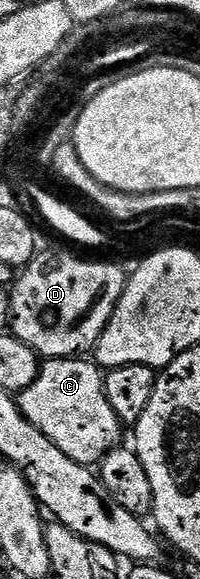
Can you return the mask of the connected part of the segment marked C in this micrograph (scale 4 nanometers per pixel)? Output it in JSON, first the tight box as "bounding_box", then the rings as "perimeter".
{"bounding_box":[17,357,125,465],"perimeter":[[[83,357],[47,359],[40,366],[33,385],[18,392],[17,402],[22,415],[45,433],[65,457],[84,465],[95,465],[120,446],[122,439],[119,438],[125,427],[109,403],[104,372],[94,362],[85,360]]]}

